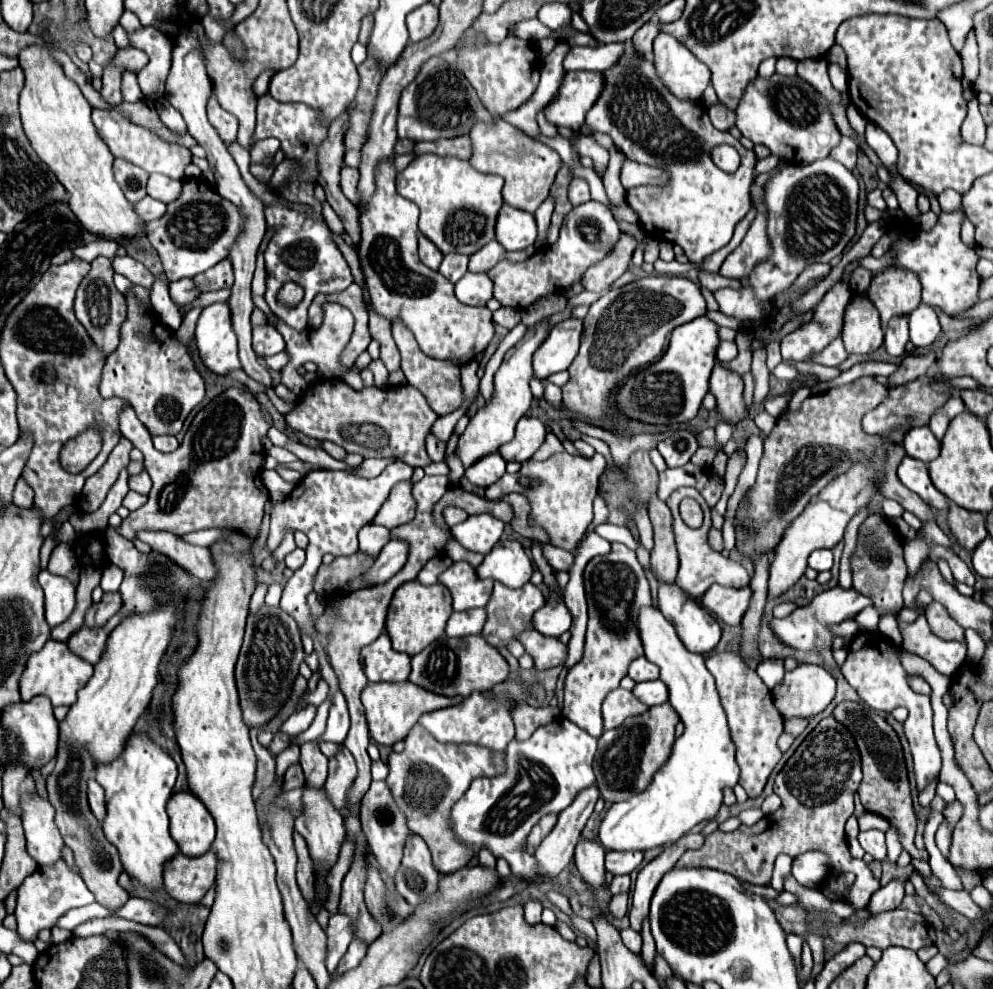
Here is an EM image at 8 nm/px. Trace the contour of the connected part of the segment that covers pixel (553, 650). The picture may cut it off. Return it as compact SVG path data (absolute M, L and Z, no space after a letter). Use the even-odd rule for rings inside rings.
M535 629L523 631L517 641L523 643L525 653L529 653L535 661L535 669L551 669L557 665L563 665L563 657L567 655L567 647L559 639L543 637Z

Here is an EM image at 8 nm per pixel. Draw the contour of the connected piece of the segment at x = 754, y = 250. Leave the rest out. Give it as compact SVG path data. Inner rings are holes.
M757 213L741 245L735 251L731 251L723 261L719 275L731 277L731 279L745 279L747 273L751 273L751 269L771 253L767 247L765 227L767 227L765 215Z

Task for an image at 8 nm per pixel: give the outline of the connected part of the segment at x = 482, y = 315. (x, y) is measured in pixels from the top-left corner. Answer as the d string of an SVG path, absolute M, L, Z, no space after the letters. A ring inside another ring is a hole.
M391 159L379 165L377 193L371 199L371 209L361 215L363 241L359 245L359 259L371 301L375 309L379 309L379 313L383 313L387 319L403 319L425 355L463 365L485 351L493 339L495 329L491 311L487 307L463 305L453 293L453 283L419 261L419 207L397 193L395 175L397 173L391 169Z

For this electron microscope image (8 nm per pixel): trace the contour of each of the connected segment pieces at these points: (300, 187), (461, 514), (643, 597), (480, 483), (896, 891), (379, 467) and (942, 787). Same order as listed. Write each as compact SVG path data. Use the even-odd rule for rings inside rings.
M299 179L295 181L295 185L291 185L293 191L285 191L281 193L281 197L295 201L295 203L307 203L315 209L315 215L305 215L305 213L297 213L291 211L287 207L281 205L269 205L265 207L265 219L267 223L279 223L273 239L269 241L267 249L265 249L265 265L267 265L267 293L265 293L265 301L271 307L271 311L291 329L295 331L307 331L307 309L313 301L313 297L317 293L329 295L329 293L339 293L345 287L349 287L353 283L353 275L351 269L347 265L347 261L343 259L341 251L337 249L337 245L331 239L329 227L323 221L321 215L321 203L313 197L313 187L309 185L309 181ZM285 283L297 283L303 287L305 297L303 301L297 305L297 309L287 309L281 303L277 303L277 291L285 285Z
M451 507L451 509L445 509L445 511L443 511L443 517L445 517L447 525L453 527L453 525L457 525L457 523L463 523L469 515L467 515L463 509L455 509L455 507Z
M611 543L611 551L603 557L593 557L583 573L585 593L589 605L589 625L587 625L587 649L583 661L569 669L565 677L565 703L563 715L587 731L591 737L599 739L603 735L601 703L603 697L619 687L619 681L627 675L627 667L633 659L643 655L643 643L639 637L637 615L641 607L651 607L649 581L637 555L621 543Z
M491 453L491 455L479 459L475 465L471 465L465 471L465 477L469 479L469 483L473 483L477 487L489 487L503 475L505 475L505 461L499 453Z
M893 879L885 887L881 887L877 893L873 893L873 897L867 903L867 913L871 917L875 917L877 913L885 913L889 909L897 909L901 905L903 897L905 897L903 881L905 879Z
M365 459L361 463L361 469L359 471L353 471L353 475L359 475L359 477L375 477L379 475L389 463L393 463L395 459Z
M943 781L937 785L937 795L939 795L939 797L945 801L945 805L955 803L955 799L957 799L957 797L955 797L955 789L953 789L951 785L943 783Z

